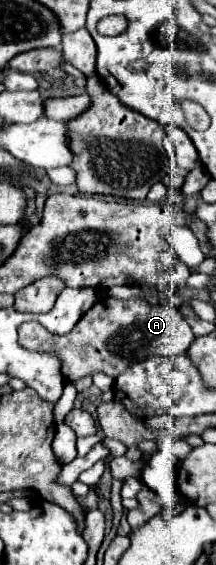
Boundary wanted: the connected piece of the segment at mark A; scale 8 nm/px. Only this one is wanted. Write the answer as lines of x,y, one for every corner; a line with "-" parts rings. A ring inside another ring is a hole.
112,297
98,301
68,335
54,337
40,323
30,321
18,327
18,337
20,345
28,349
54,351
62,361
62,375
70,381
98,371
116,379
122,371
152,355
184,355
194,341
194,333
176,305
150,305
144,299
118,301

